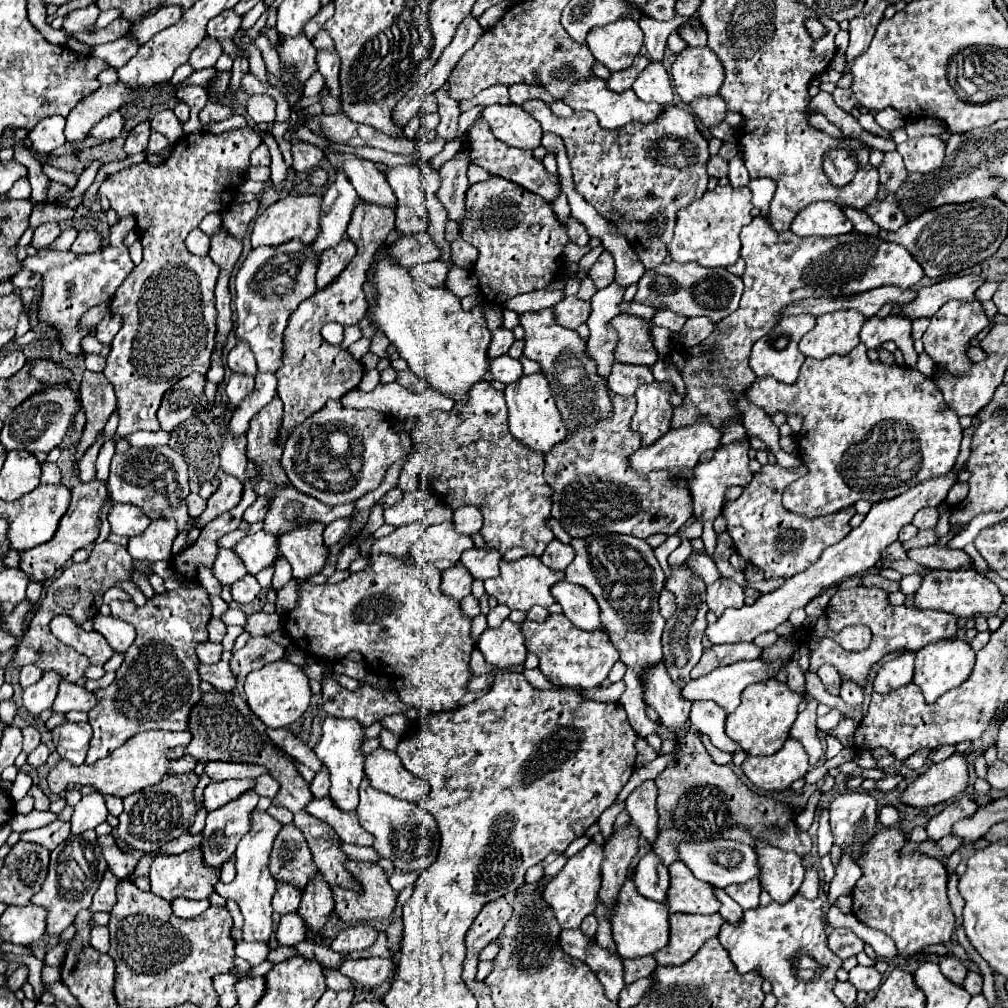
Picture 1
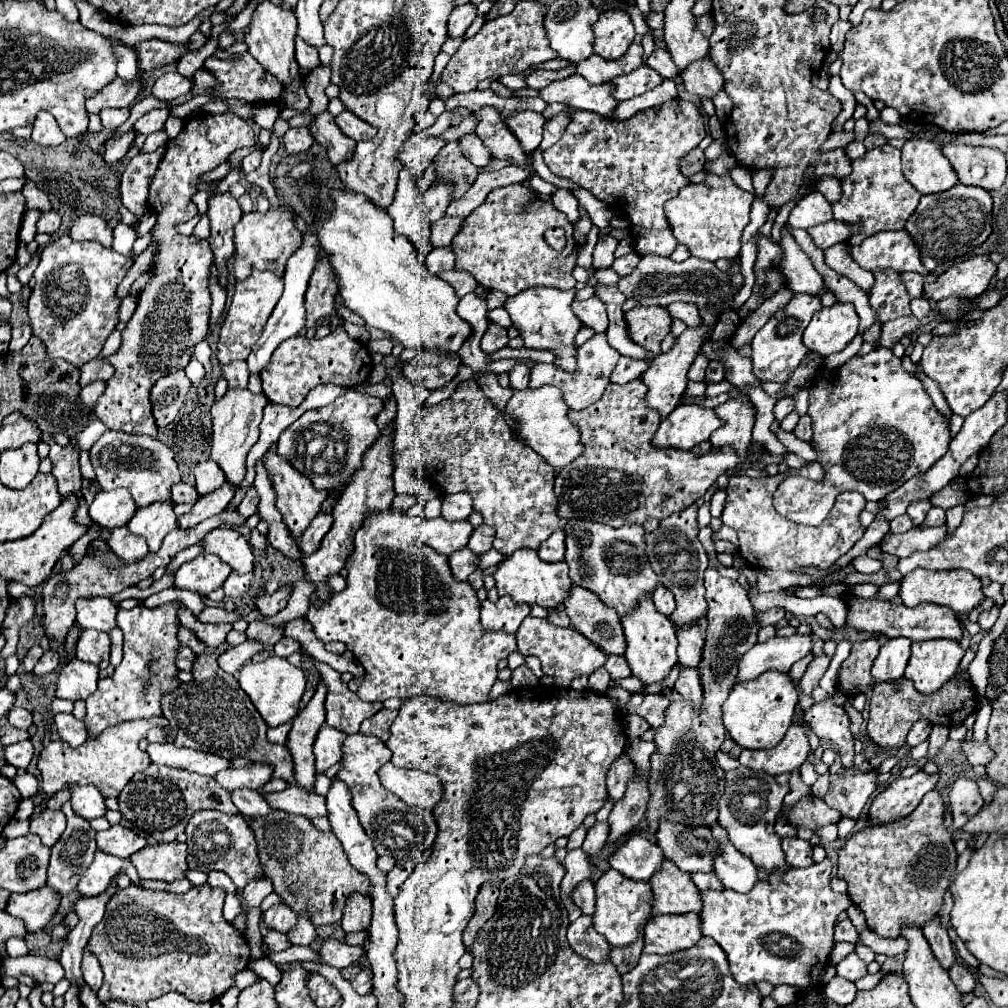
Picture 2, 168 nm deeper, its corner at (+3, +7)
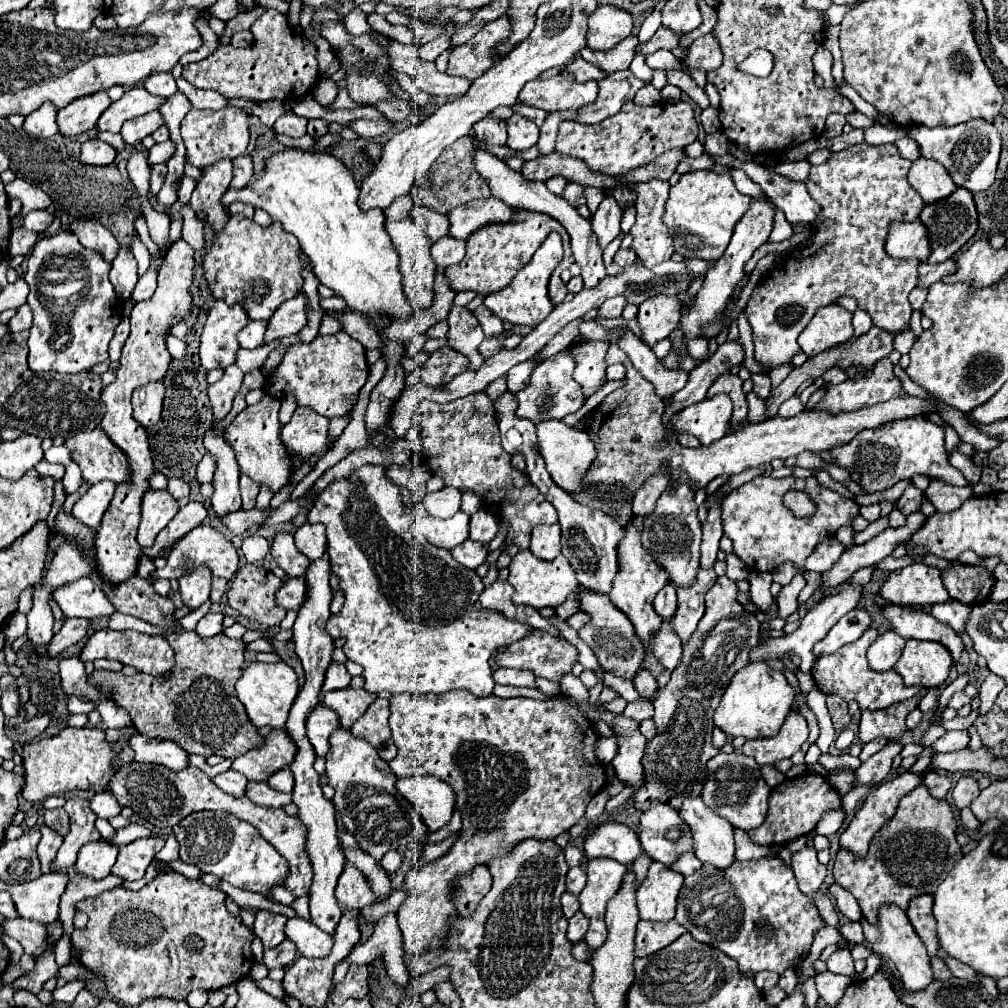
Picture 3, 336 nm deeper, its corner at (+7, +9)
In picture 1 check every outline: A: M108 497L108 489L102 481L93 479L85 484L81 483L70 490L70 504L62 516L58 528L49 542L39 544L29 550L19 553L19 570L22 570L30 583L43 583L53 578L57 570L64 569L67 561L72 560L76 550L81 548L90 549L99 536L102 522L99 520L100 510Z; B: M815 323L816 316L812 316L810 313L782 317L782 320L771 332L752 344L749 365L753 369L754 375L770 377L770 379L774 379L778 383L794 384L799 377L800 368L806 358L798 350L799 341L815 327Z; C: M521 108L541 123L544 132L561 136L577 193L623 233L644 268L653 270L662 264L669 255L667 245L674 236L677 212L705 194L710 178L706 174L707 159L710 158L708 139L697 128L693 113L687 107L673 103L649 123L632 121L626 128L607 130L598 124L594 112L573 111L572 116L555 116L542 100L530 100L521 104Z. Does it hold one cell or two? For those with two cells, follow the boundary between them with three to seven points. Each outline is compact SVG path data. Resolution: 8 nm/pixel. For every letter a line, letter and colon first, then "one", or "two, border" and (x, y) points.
A: one
B: one
C: one

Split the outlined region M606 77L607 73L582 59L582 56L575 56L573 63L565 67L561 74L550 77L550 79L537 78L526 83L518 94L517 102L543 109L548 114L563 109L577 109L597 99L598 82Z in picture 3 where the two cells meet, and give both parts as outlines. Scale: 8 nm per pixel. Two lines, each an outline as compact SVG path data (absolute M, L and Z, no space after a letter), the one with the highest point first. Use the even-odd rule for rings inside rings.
M575 56L573 63L570 63L564 69L564 73L571 74L575 76L575 81L586 82L586 81L596 81L600 82L601 79L607 77L607 73L599 70L593 64L588 63L582 56Z
M562 72L550 79L534 79L520 90L517 102L543 109L548 114L563 109L577 109L593 103L598 96L598 82L575 81L575 76Z

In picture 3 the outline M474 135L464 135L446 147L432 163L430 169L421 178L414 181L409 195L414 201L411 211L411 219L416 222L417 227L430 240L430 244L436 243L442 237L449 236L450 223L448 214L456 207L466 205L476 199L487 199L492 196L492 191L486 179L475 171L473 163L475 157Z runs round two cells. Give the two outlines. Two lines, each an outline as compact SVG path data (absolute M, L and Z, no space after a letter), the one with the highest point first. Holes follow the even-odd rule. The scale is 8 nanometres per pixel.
M464 135L446 147L432 163L430 169L421 178L414 181L409 192L414 206L432 209L441 214L450 214L456 207L461 207L476 199L487 199L492 196L486 179L475 171L473 160L476 148L473 136Z
M414 206L411 211L411 219L417 227L430 240L430 244L436 243L442 237L449 236L450 223L448 214L441 214L432 209Z

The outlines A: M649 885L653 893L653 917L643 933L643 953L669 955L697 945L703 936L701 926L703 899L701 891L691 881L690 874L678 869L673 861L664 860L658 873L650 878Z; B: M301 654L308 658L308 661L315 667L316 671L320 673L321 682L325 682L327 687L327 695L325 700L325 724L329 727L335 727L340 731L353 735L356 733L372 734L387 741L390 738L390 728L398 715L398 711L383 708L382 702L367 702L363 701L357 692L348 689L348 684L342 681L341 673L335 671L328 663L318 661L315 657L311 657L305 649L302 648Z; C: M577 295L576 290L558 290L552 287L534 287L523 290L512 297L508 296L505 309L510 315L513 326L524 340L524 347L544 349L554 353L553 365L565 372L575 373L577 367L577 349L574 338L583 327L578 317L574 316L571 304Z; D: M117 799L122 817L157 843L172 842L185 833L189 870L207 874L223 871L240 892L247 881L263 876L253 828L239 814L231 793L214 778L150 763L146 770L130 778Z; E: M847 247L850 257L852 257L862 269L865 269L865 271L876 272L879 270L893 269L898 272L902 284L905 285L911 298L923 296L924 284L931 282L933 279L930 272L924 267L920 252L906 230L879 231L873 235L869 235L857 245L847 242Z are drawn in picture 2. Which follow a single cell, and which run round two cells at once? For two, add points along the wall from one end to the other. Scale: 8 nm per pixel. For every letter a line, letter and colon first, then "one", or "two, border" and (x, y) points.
A: two, border (700, 912), (688, 911), (653, 915)
B: two, border (382, 708), (366, 718), (359, 725), (359, 731)
C: one
D: two, border (238, 814), (226, 813), (212, 808), (200, 809), (187, 821), (185, 832)
E: two, border (900, 274), (904, 271), (912, 271), (929, 275)

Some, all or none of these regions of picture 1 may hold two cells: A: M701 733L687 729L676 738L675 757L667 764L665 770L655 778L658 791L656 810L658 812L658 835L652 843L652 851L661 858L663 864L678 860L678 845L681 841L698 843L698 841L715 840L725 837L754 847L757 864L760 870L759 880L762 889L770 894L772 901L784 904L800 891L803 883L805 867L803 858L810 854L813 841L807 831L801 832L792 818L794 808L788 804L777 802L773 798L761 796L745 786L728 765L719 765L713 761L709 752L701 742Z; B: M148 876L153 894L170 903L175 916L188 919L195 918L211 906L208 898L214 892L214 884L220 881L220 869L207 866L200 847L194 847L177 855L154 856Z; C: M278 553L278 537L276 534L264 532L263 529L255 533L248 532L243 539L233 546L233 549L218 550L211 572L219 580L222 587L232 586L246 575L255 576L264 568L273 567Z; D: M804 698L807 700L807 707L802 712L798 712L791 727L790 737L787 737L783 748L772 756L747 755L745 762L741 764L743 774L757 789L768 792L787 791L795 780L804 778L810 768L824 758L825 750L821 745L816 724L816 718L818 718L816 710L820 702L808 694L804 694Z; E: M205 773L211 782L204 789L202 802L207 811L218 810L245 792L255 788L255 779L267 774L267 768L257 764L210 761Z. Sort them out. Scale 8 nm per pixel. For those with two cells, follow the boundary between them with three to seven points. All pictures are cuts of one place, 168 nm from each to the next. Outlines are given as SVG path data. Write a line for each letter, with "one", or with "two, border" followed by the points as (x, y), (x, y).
A: two, border (753, 846), (759, 840), (766, 841), (779, 849), (794, 851), (802, 859)
B: two, border (207, 898), (193, 899), (179, 895), (170, 903)
C: two, border (232, 549), (241, 560), (247, 574)
D: two, border (790, 737), (794, 737), (801, 744), (803, 751), (807, 755), (810, 767)
E: two, border (254, 779), (244, 777), (211, 782)

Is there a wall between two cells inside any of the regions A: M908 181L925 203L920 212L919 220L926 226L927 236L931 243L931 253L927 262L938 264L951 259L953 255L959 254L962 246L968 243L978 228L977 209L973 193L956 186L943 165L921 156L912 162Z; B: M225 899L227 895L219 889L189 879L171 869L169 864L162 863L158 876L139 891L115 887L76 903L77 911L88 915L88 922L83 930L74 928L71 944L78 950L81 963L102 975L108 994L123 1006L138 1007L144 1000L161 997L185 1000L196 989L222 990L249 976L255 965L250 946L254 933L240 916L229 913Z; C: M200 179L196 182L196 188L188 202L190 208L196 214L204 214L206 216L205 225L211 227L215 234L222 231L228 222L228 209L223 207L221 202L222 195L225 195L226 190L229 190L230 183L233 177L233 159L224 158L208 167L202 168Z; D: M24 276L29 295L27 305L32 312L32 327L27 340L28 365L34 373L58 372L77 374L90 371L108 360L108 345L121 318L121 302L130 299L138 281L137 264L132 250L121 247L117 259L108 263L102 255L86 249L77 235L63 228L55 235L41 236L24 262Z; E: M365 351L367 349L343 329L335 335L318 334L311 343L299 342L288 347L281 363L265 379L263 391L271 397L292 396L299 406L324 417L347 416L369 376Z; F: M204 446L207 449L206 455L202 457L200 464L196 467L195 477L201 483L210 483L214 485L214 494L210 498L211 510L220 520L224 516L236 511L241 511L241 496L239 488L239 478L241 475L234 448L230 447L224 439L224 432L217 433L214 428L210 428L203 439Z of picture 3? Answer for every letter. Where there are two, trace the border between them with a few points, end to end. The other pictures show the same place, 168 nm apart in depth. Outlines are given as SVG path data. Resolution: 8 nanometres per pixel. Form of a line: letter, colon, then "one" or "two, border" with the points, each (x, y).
A: two, border (959, 188), (942, 200), (925, 204)
B: one
C: one
D: two, border (111, 264), (108, 277), (114, 292), (122, 300)
E: one
F: two, border (207, 452), (214, 458), (216, 463), (212, 481)

